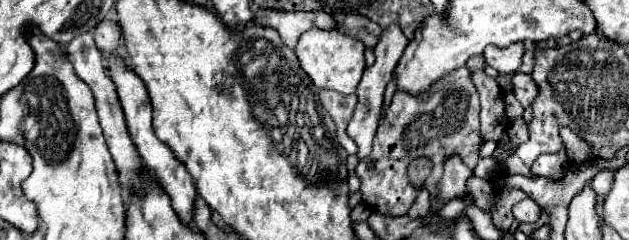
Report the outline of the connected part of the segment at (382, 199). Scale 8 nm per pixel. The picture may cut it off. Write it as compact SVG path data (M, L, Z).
M465 66L445 74L427 92L421 92L417 96L397 90L391 104L379 118L371 154L363 158L355 168L355 174L361 180L363 202L385 216L407 214L419 194L419 190L409 184L407 166L411 160L425 156L433 160L433 172L425 188L431 194L431 208L437 210L441 206L441 198L437 198L437 184L443 176L445 160L451 156L461 156L467 168L475 170L479 160L479 142L479 94Z

